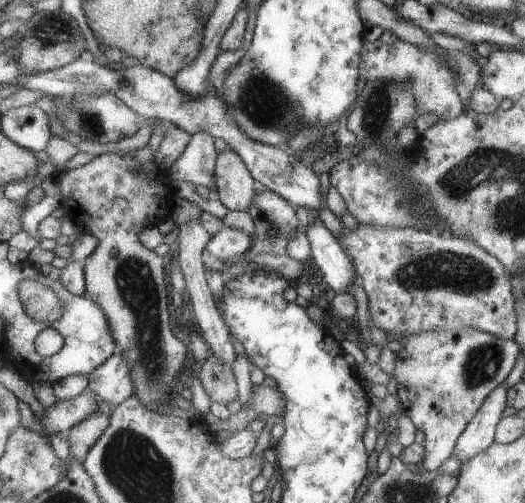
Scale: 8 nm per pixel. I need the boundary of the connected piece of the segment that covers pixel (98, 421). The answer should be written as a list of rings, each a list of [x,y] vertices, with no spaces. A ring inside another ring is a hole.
[[[100,412],[92,414],[86,420],[76,424],[70,430],[69,452],[78,460],[85,461],[90,450],[110,428],[110,418]]]

